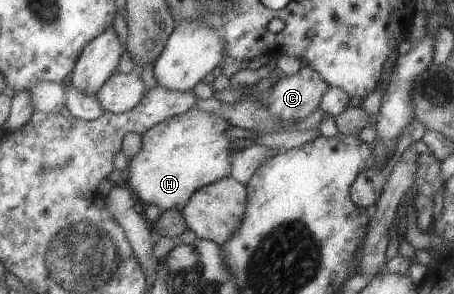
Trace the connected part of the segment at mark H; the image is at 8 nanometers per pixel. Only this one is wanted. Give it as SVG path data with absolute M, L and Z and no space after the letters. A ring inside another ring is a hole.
M194 107L163 119L141 133L141 147L128 160L125 185L144 207L155 205L161 211L181 211L195 191L229 177L231 153L236 150L231 149L231 140L225 137L227 127L229 121Z

